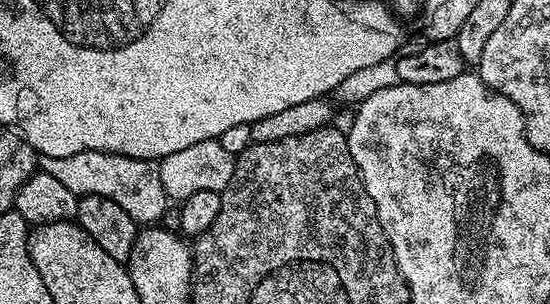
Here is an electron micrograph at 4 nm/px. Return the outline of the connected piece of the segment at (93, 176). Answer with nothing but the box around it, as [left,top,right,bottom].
[41,150,169,226]

